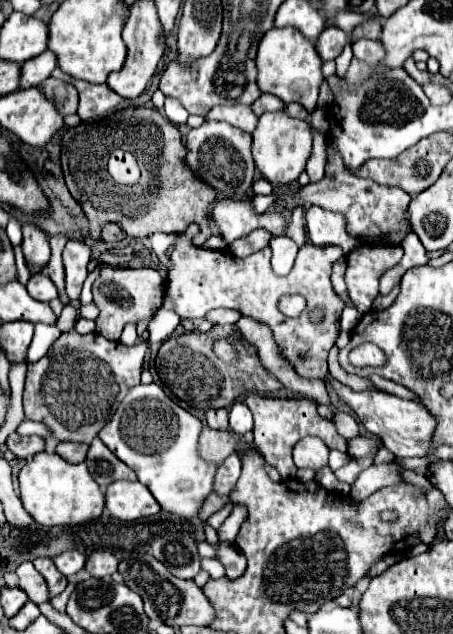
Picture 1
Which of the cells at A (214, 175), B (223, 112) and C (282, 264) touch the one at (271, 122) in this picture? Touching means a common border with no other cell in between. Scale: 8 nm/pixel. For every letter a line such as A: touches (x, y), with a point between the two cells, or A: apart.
A: touches (251, 151)
B: touches (255, 126)
C: apart

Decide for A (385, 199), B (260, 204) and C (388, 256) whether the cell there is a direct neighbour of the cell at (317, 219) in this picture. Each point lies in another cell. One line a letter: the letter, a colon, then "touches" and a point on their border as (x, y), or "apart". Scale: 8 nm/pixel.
A: touches (343, 218)
B: apart
C: touches (355, 248)

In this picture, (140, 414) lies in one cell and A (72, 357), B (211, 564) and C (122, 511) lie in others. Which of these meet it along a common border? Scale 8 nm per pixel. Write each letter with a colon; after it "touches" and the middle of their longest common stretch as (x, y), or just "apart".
A: touches (116, 409)
B: apart
C: touches (151, 494)

